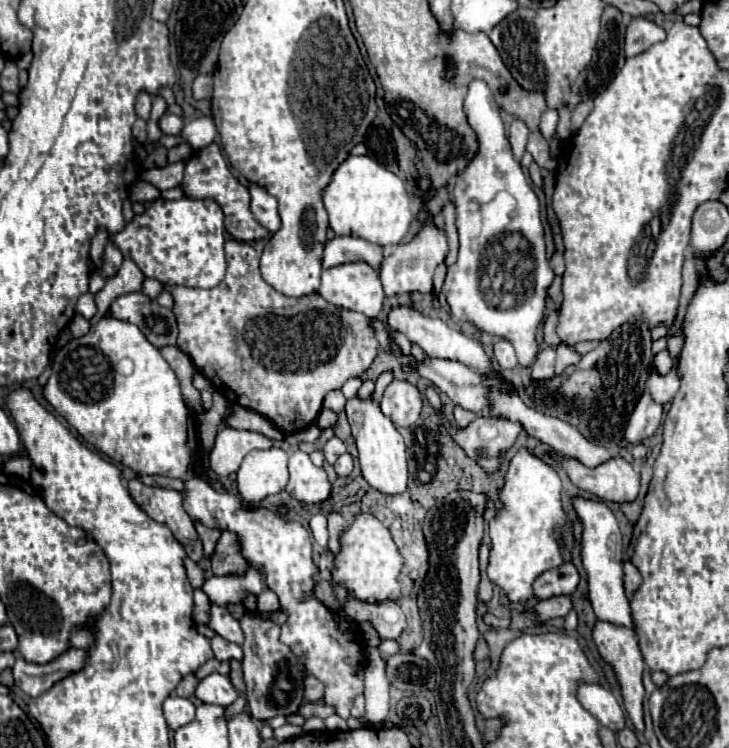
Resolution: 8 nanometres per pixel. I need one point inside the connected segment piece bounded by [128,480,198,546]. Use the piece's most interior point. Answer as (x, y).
(165, 506)

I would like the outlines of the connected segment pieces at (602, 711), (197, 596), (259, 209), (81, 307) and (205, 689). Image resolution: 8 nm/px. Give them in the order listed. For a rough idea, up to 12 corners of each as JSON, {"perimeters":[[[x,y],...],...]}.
{"perimeters":[[[578,684],[580,704],[618,732],[624,712],[604,685]],[[200,588],[194,590],[194,620],[208,622],[210,600]],[[250,184],[252,212],[274,234],[278,204],[262,186]],[[82,294],[76,312],[86,320],[96,314],[94,294]],[[216,672],[200,680],[194,694],[224,708],[238,698],[230,678]]]}

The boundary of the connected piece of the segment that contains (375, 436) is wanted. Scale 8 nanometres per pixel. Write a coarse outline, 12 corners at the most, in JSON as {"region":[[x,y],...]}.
{"region":[[374,396],[346,402],[364,480],[382,494],[408,484],[406,445]]}

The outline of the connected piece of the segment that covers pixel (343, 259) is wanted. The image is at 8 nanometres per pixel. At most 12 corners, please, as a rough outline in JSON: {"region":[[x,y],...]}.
{"region":[[356,236],[324,244],[324,270],[364,262],[380,268],[380,246]]}

